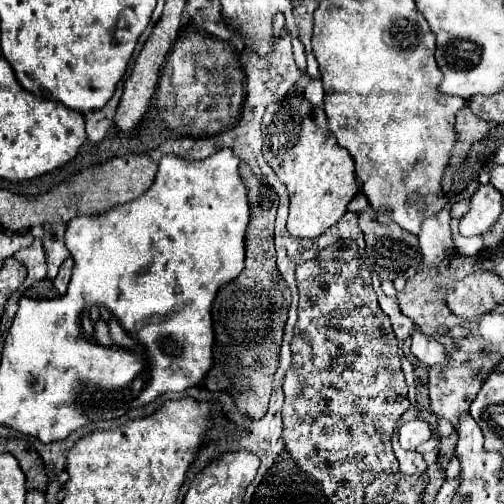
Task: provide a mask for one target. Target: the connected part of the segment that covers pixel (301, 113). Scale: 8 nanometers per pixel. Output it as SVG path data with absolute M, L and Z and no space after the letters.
M286 96L282 102L270 104L260 128L264 136L264 158L290 196L290 236L298 240L318 238L346 214L350 200L358 192L354 162L348 150L338 146L336 136L328 130L324 110L312 106L306 98Z

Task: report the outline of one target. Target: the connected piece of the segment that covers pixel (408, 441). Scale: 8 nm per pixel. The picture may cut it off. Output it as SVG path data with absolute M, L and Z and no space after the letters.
M410 420L410 422L402 422L400 430L398 430L398 438L400 438L400 446L406 450L416 450L418 444L426 442L430 438L430 426L424 420Z

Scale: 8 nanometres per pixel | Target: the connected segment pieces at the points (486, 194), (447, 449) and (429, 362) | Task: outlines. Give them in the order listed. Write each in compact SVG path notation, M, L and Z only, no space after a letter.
M480 184L471 197L469 211L460 218L459 233L464 237L488 232L502 212L501 193L492 184Z
M450 434L446 438L440 440L440 452L438 452L438 464L442 468L446 468L446 464L450 462L450 458L454 456L454 448L456 448L456 442L458 442L458 434Z
M420 331L414 332L411 339L411 353L424 364L424 366L446 366L450 362L450 356L446 354L444 346L435 339L428 339Z

